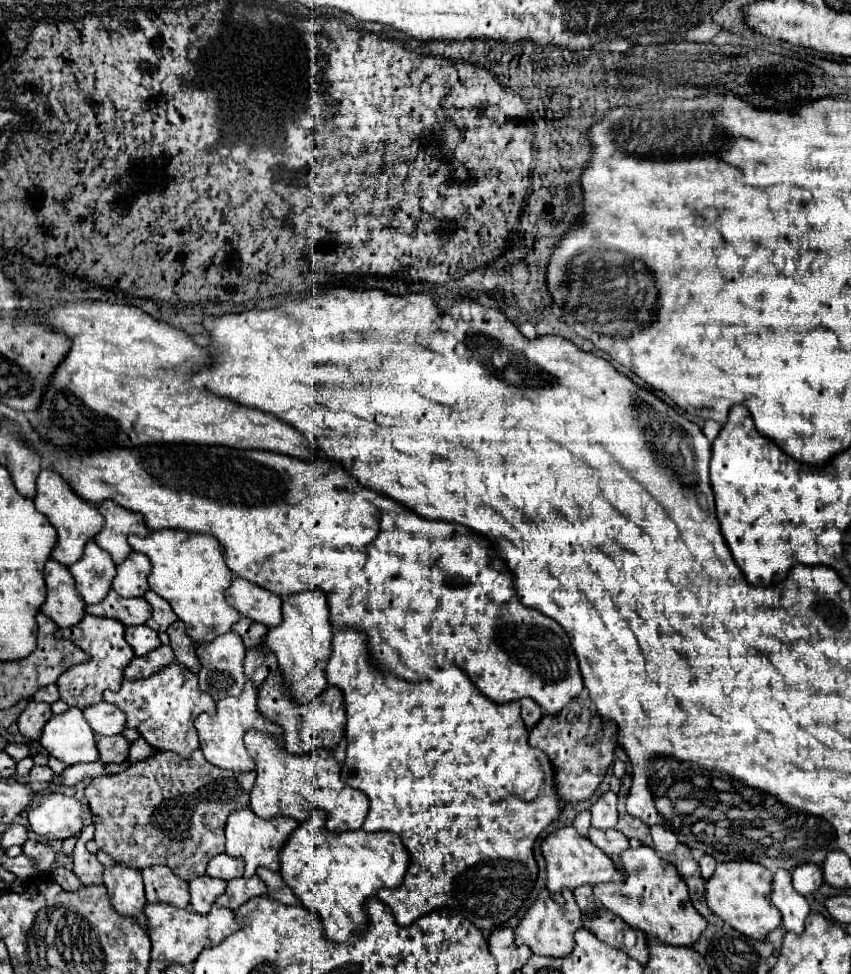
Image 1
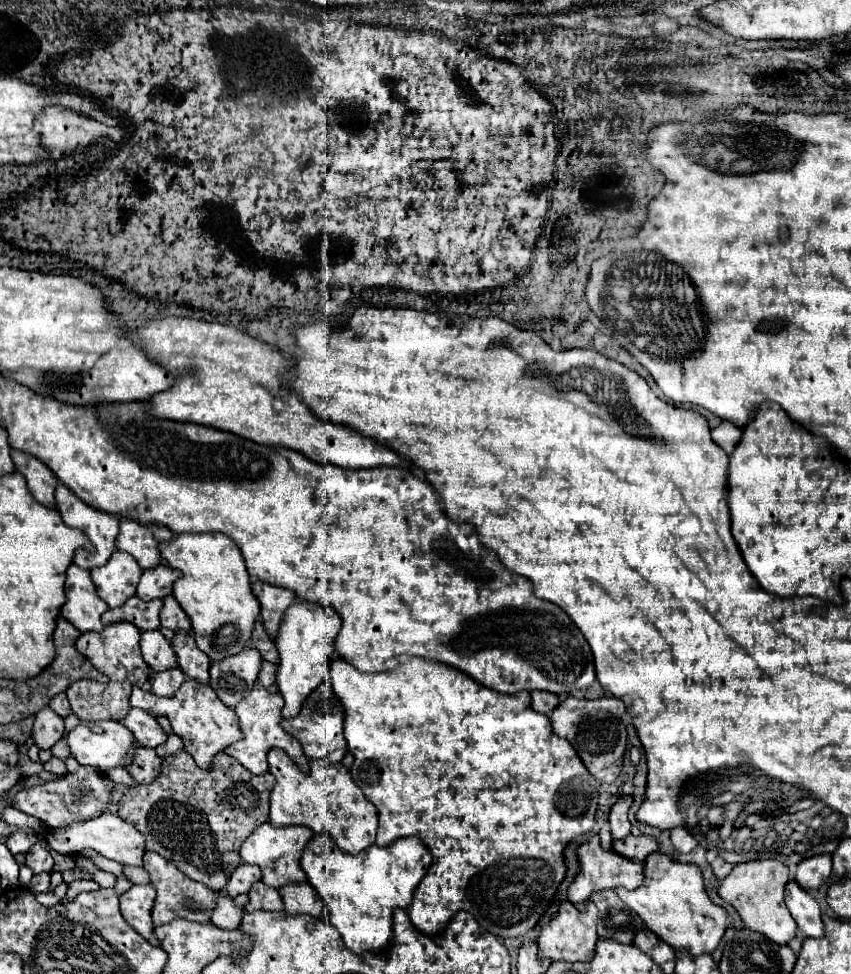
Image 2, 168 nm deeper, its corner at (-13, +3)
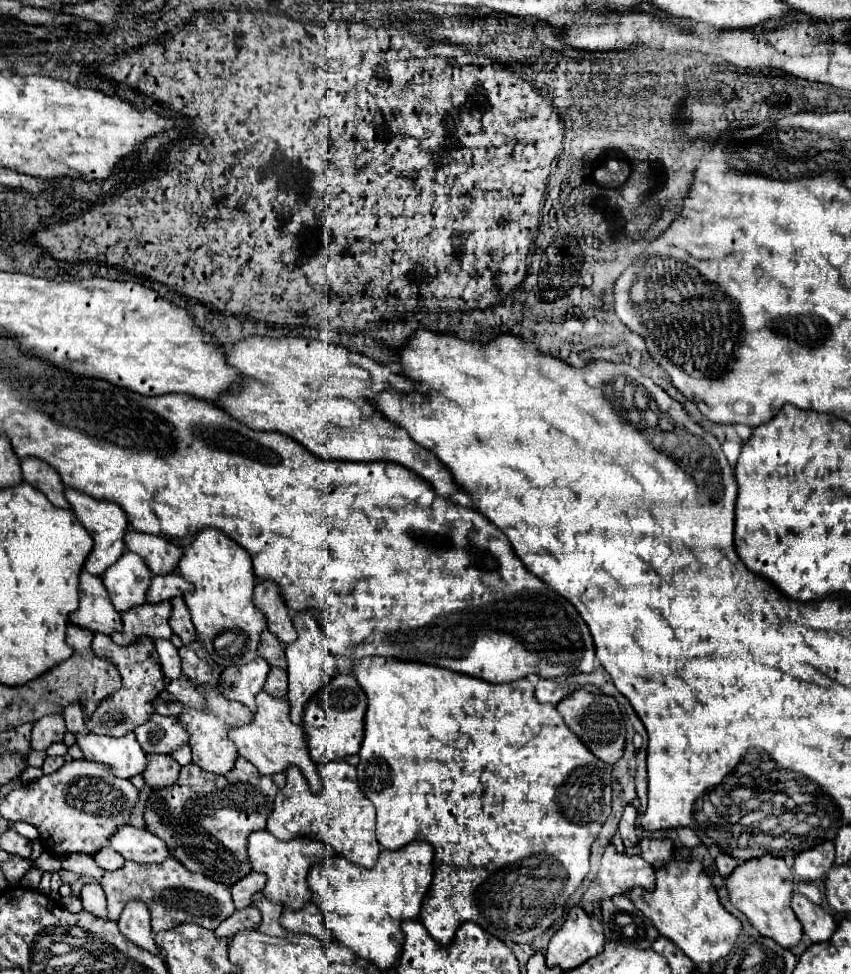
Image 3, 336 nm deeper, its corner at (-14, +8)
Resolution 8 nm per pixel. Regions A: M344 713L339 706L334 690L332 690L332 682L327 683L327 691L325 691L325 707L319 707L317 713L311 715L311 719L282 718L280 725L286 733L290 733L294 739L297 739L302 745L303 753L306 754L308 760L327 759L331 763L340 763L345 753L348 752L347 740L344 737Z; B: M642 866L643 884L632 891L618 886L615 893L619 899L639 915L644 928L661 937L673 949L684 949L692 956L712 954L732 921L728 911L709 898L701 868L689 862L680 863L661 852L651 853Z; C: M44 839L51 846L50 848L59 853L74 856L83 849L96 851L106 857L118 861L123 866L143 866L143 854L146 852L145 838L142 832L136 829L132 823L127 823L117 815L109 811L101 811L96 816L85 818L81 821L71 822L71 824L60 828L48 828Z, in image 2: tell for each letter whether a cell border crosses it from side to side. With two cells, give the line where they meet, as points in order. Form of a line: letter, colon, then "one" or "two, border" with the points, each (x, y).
A: one
B: one
C: one

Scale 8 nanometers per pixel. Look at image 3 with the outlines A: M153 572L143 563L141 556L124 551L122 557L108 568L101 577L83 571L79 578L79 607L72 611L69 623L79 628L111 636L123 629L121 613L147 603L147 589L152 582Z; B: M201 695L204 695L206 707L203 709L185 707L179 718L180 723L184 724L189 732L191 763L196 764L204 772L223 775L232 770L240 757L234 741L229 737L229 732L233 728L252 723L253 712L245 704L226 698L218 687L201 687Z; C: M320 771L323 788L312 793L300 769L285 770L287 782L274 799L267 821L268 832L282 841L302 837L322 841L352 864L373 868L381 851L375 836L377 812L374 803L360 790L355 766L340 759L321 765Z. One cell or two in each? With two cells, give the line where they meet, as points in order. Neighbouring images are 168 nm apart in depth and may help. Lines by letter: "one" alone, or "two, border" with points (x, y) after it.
A: two, border (101, 577), (101, 582), (111, 599), (112, 605), (120, 613)
B: one
C: one

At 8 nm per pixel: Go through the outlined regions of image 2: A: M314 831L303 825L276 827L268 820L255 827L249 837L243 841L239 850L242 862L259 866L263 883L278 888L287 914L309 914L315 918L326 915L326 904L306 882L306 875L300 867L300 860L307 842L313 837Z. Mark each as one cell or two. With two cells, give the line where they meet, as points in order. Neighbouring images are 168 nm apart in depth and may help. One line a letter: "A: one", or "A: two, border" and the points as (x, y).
A: two, border (305, 882), (288, 881), (277, 887)

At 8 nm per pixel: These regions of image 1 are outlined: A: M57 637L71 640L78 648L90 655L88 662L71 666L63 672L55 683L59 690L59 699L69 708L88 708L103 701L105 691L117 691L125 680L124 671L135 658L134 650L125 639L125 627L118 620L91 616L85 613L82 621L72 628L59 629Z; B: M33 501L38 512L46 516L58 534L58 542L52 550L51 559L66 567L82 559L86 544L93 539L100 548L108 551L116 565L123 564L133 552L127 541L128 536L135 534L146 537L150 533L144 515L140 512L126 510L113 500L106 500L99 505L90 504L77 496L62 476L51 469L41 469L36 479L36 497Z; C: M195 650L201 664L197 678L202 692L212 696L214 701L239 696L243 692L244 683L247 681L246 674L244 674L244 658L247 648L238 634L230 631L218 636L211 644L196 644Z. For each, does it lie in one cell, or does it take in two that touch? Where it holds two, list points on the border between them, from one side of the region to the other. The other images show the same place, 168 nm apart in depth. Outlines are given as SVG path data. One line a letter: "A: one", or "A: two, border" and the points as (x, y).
A: one
B: two, border (97, 505), (97, 510), (104, 521), (102, 529), (92, 538)
C: one

